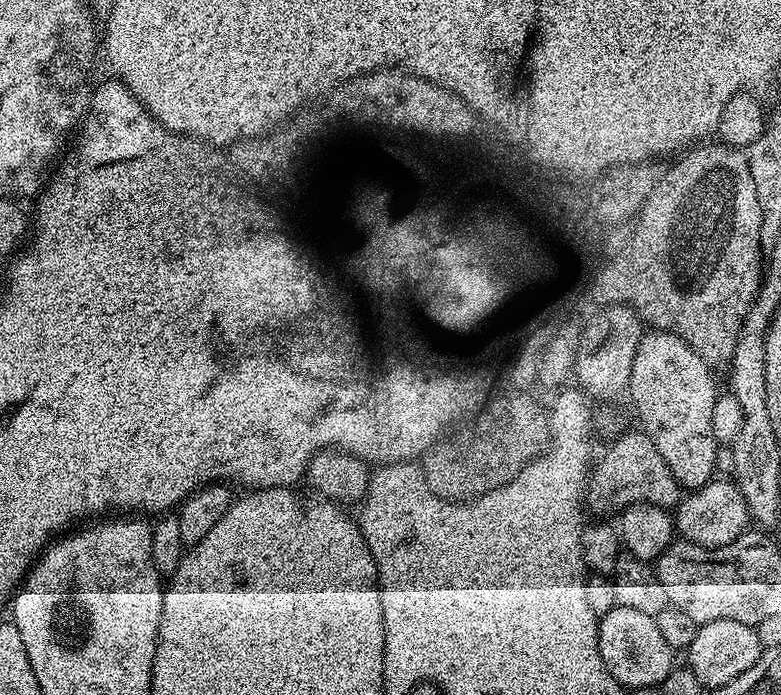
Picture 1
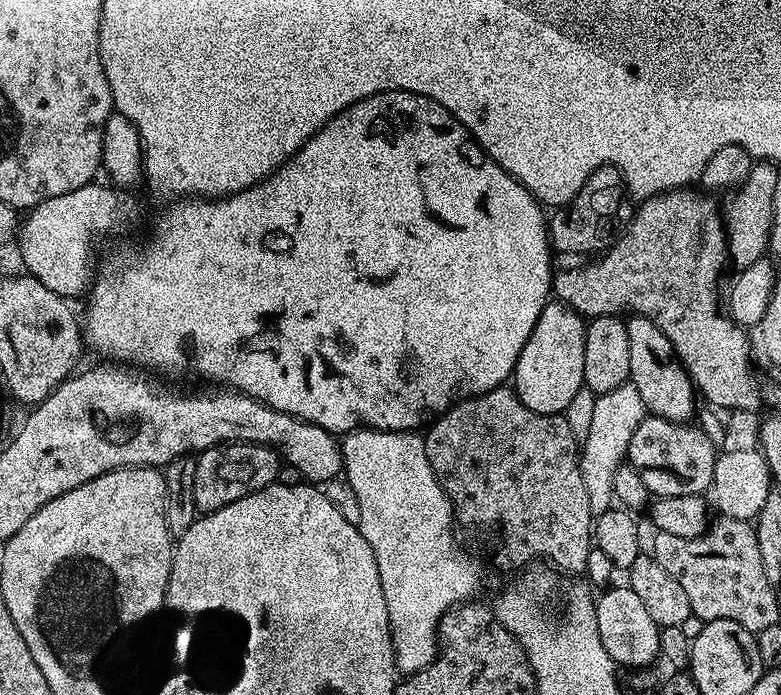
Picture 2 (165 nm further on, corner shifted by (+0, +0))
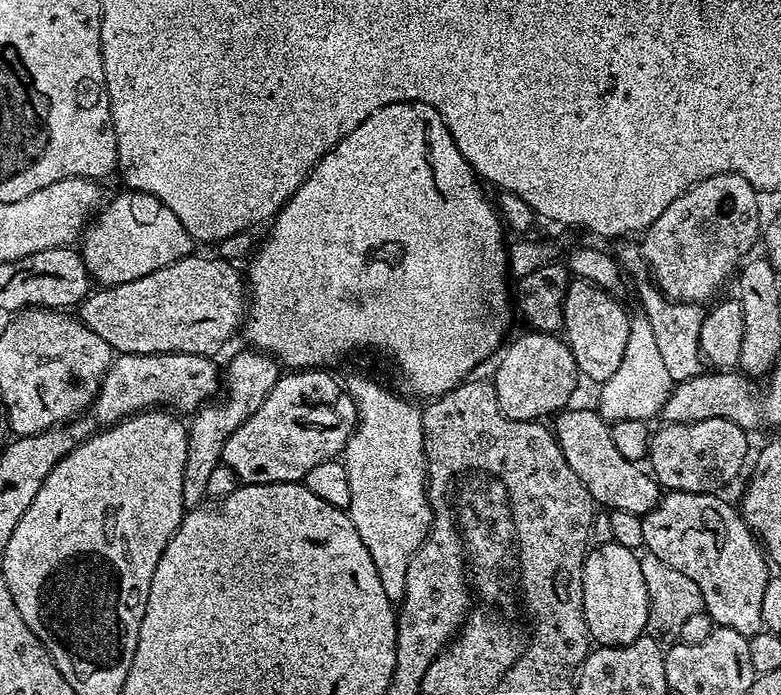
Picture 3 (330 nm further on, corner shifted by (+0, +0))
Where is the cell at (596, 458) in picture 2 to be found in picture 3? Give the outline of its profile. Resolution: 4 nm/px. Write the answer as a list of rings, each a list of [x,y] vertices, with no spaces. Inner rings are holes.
[[[636,310],[631,313],[630,319],[632,329],[630,338],[626,338],[626,354],[622,354],[622,366],[618,366],[618,371],[598,388],[598,411],[601,418],[609,422],[626,418],[651,421],[652,416],[659,417],[674,387],[670,370],[666,370],[662,362],[662,353],[654,338],[654,326],[650,324],[650,318],[643,310]]]

